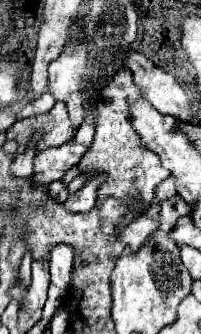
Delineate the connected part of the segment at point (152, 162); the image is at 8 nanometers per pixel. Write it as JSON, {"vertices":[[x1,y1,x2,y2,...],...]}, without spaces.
{"vertices":[[119,69,103,87,101,95,97,95,97,127,95,127,95,139,93,145,87,149,87,153,81,157,79,167,83,173,97,171,107,173,109,179,99,189,99,201,105,197,121,197,121,199,135,199,145,203,153,201,155,187,169,177,167,169,161,169,161,161,157,153,147,149,141,143,141,137,137,137,137,131,131,127,129,121,129,109,133,107,133,101,145,99,143,93,133,85,133,75,129,69]]}

